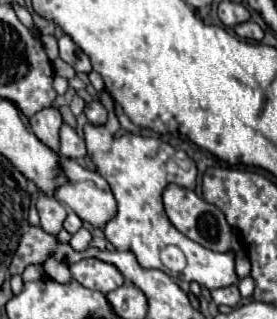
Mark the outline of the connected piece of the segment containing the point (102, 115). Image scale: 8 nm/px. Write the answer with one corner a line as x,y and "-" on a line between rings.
92,100
90,104
86,104
84,114
86,114
86,118
88,118
94,126
102,126
102,124
106,124
106,116
108,116
108,112
106,112
106,108
104,108
98,100

